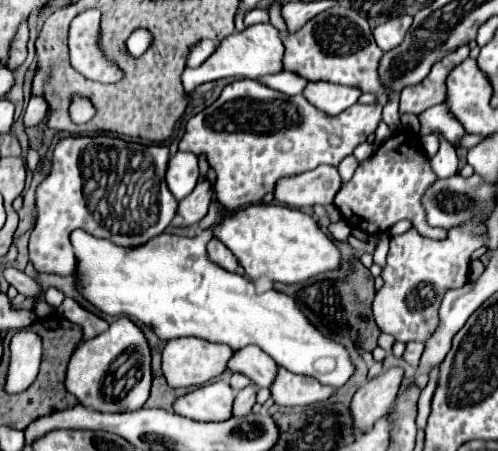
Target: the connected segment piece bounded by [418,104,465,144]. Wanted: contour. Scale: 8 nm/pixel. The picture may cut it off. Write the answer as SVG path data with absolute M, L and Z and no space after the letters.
M443 104L429 108L429 110L418 115L418 118L421 124L421 135L428 135L433 130L437 130L437 132L445 134L445 138L451 144L455 144L459 138L465 136L463 126L449 114L449 110Z

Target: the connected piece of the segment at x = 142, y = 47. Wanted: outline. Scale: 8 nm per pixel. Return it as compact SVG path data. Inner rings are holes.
M145 28L135 30L135 32L127 38L127 50L129 50L133 56L145 54L145 50L147 50L149 46L151 46L151 32L145 30Z

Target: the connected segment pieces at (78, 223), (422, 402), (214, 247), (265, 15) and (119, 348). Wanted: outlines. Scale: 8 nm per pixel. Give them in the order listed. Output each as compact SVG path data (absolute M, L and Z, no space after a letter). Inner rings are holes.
M65 136L57 142L51 156L49 176L37 188L37 224L29 240L29 258L35 270L53 272L61 276L73 276L77 260L69 242L73 228L83 228L97 238L109 238L119 246L139 246L153 236L161 234L177 214L177 200L165 184L165 170L169 162L169 146L165 144L139 144L113 136ZM83 156L85 172L89 172L89 200L83 186Z
M437 370L429 373L429 384L421 390L418 400L418 414L416 424L419 429L424 430L427 424L427 418L431 412L431 402L435 392L435 380L437 380Z
M209 240L207 242L207 256L209 256L209 260L211 262L215 262L217 266L221 266L221 268L225 268L225 270L229 270L229 272L235 272L237 270L237 258L231 254L231 250L229 248L225 248L219 240Z
M255 8L245 16L245 26L253 26L253 24L261 24L261 22L269 22L269 12L263 8Z
M119 318L115 320L109 330L105 334L99 334L95 336L93 340L87 340L85 344L81 344L79 348L75 348L69 364L67 364L67 380L65 380L65 386L67 390L77 398L77 402L81 406L87 406L87 408L93 408L97 412L123 412L117 404L111 404L103 398L101 394L101 388L103 388L103 380L107 376L107 370L111 366L111 362L123 354L127 348L133 348L135 352L141 354L143 358L143 364L141 364L141 370L143 370L143 376L141 380L131 388L131 396L129 396L129 412L133 410L139 410L145 400L149 398L149 388L151 388L151 354L149 354L149 346L147 346L147 340L141 332L139 326L135 326L129 318Z

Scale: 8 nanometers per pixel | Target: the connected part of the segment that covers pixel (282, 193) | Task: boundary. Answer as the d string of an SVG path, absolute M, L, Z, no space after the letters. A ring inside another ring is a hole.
M319 166L311 172L303 172L293 178L283 178L277 182L275 200L281 204L303 208L315 204L333 204L335 194L341 188L341 176L337 166Z

